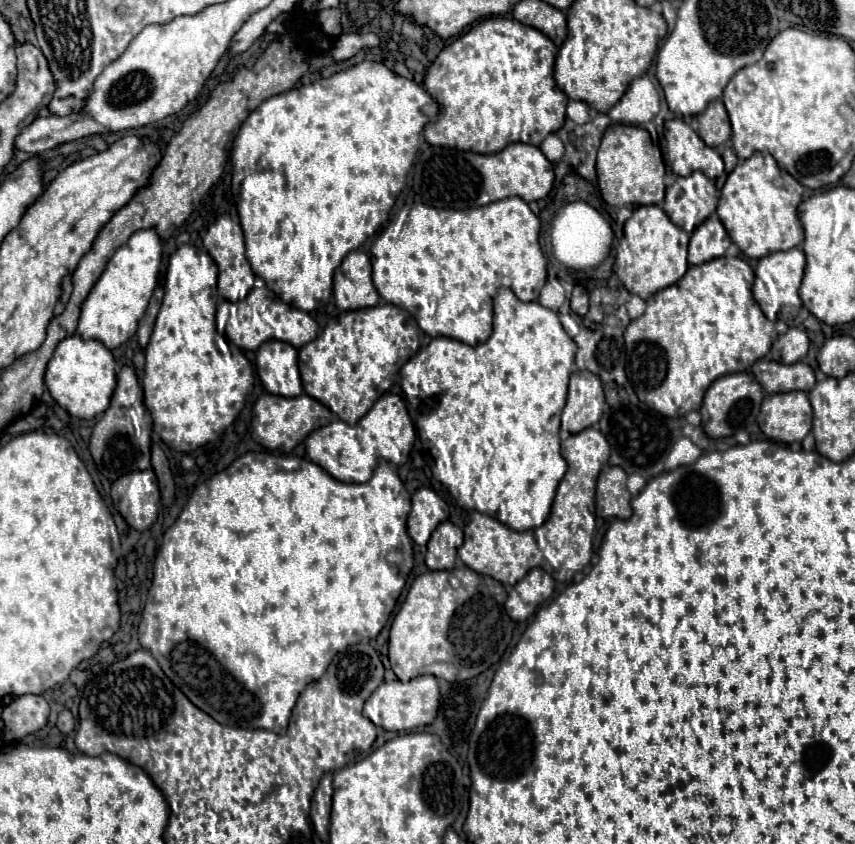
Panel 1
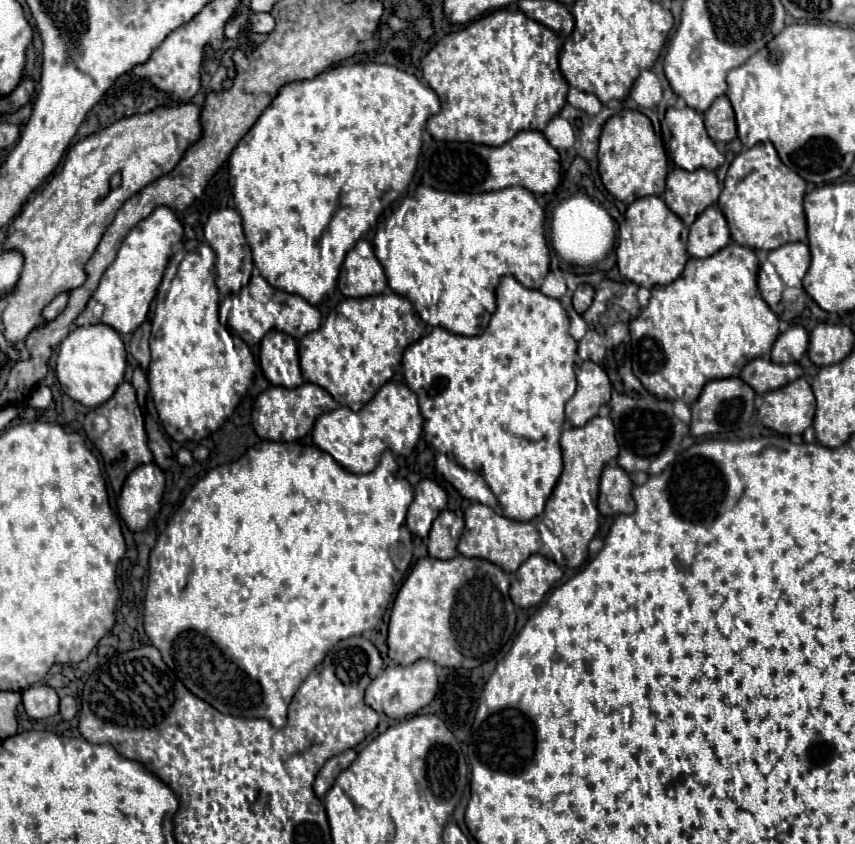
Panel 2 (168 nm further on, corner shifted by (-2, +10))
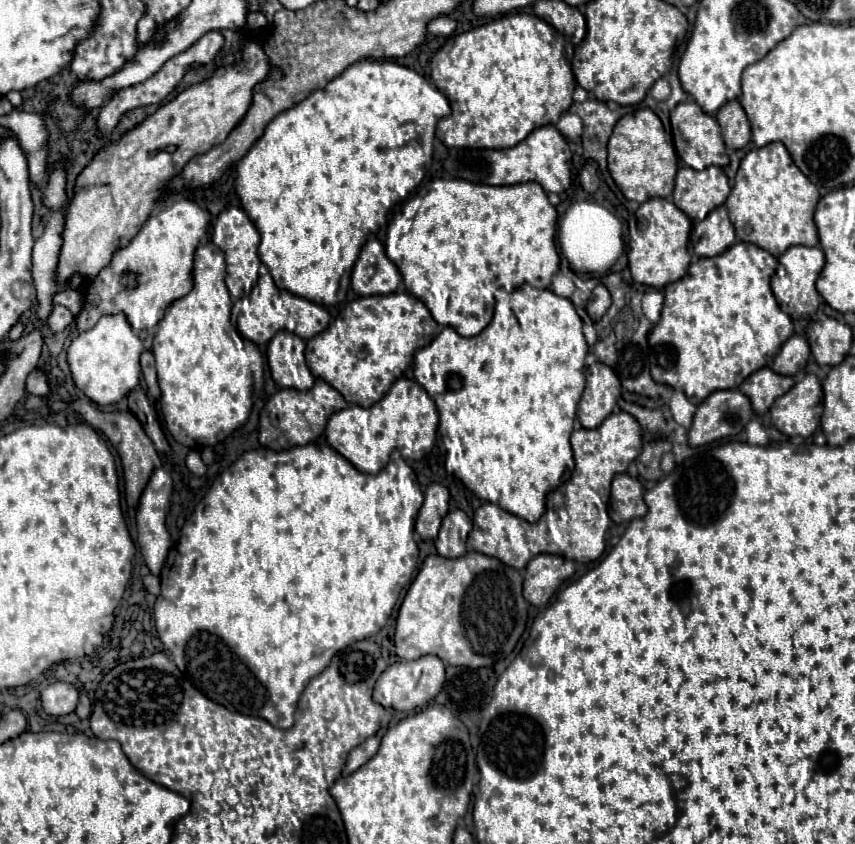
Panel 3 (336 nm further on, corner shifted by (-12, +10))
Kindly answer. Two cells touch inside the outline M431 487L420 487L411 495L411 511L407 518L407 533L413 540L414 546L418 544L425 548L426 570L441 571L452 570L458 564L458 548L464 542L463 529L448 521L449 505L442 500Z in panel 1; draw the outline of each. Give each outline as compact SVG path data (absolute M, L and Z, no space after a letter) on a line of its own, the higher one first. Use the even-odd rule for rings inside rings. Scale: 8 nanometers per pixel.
M420 487L412 493L407 533L414 546L426 548L434 529L448 520L449 505L442 499L431 487Z
M451 521L441 522L434 529L424 551L426 552L426 570L452 570L458 564L458 548L464 542L463 529Z

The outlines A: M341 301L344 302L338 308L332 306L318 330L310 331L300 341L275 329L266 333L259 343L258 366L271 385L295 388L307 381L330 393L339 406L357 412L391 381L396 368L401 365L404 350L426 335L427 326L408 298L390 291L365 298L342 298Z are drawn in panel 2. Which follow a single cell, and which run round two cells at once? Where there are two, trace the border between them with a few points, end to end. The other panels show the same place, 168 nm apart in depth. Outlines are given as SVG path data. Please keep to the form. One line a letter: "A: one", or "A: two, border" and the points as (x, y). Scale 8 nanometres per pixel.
A: two, border (297, 341), (298, 363), (305, 380)

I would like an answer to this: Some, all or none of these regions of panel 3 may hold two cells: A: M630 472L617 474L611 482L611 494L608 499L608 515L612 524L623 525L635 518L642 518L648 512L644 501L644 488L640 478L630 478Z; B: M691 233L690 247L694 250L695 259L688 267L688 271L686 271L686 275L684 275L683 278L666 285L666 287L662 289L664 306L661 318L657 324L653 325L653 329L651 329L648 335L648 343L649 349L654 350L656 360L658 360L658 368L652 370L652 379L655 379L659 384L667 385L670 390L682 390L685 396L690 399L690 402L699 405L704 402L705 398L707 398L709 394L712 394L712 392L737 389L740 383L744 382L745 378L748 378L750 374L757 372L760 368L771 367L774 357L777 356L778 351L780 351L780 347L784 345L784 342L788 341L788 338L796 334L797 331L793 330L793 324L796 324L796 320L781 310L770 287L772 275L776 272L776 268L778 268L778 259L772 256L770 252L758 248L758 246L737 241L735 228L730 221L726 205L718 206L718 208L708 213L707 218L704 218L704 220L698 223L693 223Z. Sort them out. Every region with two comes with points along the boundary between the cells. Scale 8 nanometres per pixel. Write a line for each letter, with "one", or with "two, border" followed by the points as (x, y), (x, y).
A: one
B: two, border (736, 241), (720, 253), (710, 257), (697, 256), (695, 258)

